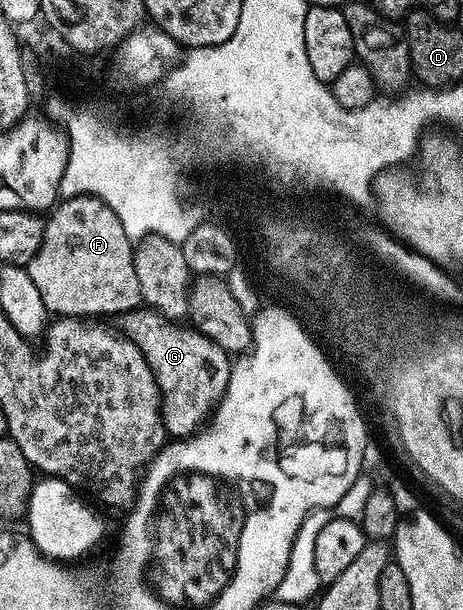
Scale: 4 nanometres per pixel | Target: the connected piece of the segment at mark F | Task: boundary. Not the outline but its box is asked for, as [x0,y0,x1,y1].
[25,196,142,318]

